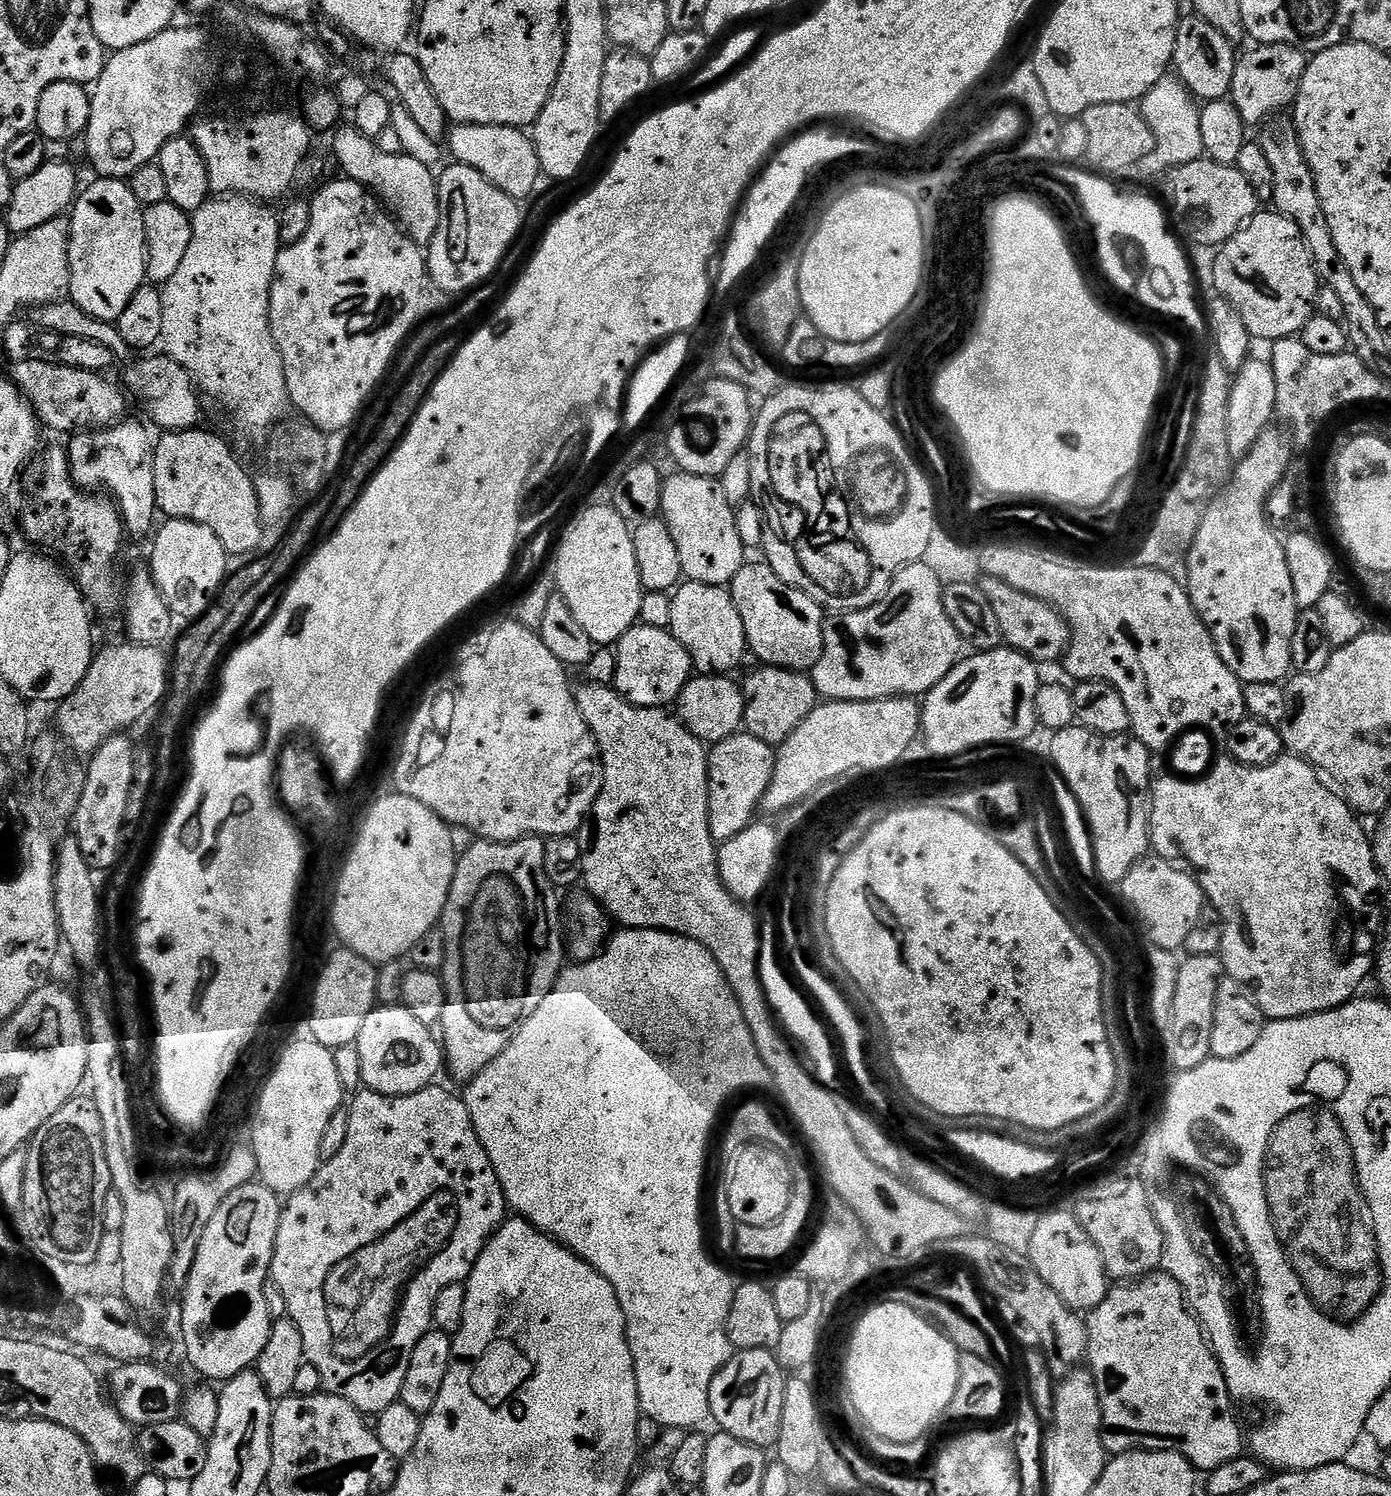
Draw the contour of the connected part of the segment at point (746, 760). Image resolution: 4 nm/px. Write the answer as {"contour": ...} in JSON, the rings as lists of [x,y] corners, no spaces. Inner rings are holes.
{"contour":[[[741,730],[711,745],[708,753],[708,821],[713,838],[723,842],[742,834],[753,823],[762,798],[774,778],[776,748]]]}

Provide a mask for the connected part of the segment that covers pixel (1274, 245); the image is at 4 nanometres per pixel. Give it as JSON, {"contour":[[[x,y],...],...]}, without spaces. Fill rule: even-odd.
{"contour":[[[1275,210],[1257,211],[1249,224],[1244,225],[1234,234],[1234,238],[1219,245],[1216,261],[1212,264],[1212,280],[1221,297],[1234,306],[1234,310],[1246,322],[1246,330],[1257,341],[1275,342],[1285,340],[1288,336],[1299,337],[1306,322],[1314,315],[1316,295],[1321,290],[1320,278],[1316,267],[1312,264],[1312,256],[1308,253],[1306,242],[1302,238],[1302,230],[1289,216],[1283,216]]]}

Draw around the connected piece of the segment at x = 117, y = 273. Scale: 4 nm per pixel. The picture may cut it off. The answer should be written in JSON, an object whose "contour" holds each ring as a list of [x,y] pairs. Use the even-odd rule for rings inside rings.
{"contour":[[[107,178],[93,179],[88,189],[77,195],[71,209],[72,233],[68,239],[68,261],[70,262],[70,298],[86,314],[99,320],[115,321],[126,310],[130,298],[146,283],[144,262],[146,245],[144,234],[144,208],[134,198],[130,186],[124,180]]]}

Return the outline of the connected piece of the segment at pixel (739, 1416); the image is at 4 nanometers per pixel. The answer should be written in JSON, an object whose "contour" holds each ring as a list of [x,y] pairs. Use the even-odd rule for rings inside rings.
{"contour":[[[769,1349],[737,1351],[710,1386],[710,1416],[716,1419],[715,1427],[755,1448],[775,1449],[782,1430],[785,1383],[785,1369]]]}

